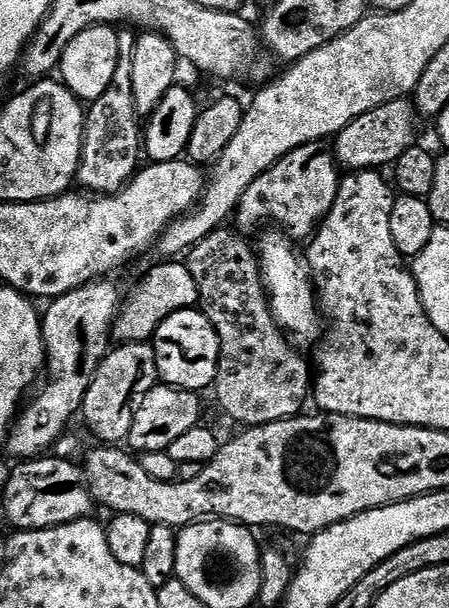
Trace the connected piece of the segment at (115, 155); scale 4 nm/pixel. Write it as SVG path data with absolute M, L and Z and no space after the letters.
M130 30L118 32L118 61L116 74L108 82L108 90L100 94L85 109L86 129L82 139L82 164L78 168L77 183L87 193L110 196L130 183L140 167L144 156L144 124L138 115L136 94L132 90L132 54L135 33Z

